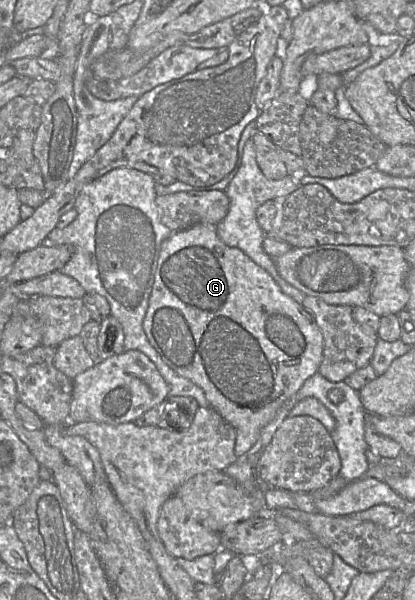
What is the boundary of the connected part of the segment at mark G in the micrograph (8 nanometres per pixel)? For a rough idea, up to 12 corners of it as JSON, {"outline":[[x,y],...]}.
{"outline":[[216,225],[162,242],[148,341],[237,457],[323,336]]}

